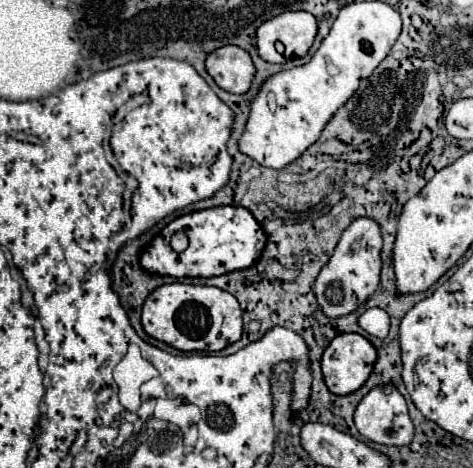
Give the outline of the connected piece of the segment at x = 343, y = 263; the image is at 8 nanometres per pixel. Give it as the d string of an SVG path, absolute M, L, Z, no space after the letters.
M368 217L356 219L342 233L342 237L334 249L334 255L320 269L320 273L312 285L316 301L326 317L330 317L330 319L344 317L344 315L356 311L360 303L366 303L374 295L374 291L380 283L380 271L382 271L380 251L382 251L380 227L376 221L372 221Z

